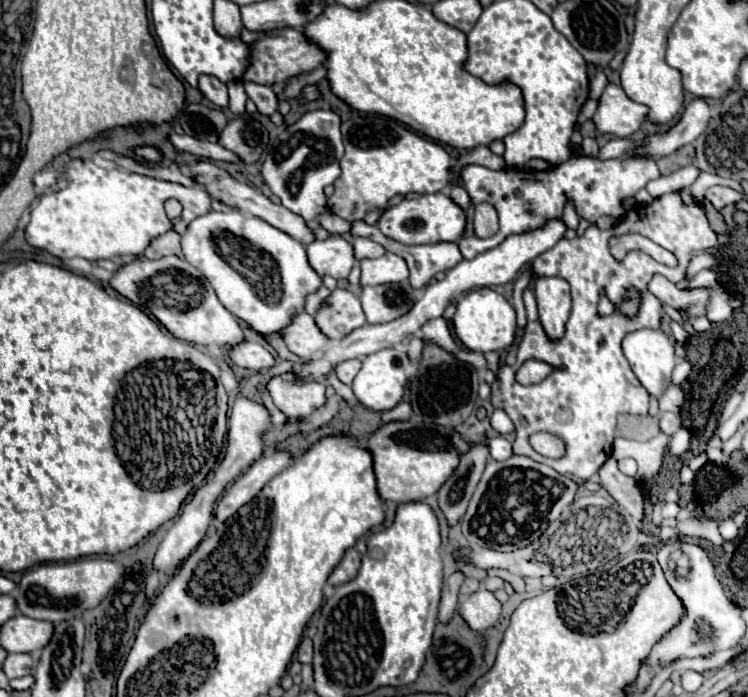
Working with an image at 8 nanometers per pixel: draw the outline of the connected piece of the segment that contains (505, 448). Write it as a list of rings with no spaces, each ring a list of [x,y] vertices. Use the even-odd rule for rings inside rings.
[[[493,437],[493,439],[489,439],[489,453],[497,461],[505,461],[505,459],[513,457],[511,443],[505,437]]]

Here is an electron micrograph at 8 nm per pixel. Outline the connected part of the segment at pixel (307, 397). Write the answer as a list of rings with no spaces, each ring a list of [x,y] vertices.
[[[287,375],[271,379],[267,389],[273,397],[275,407],[291,419],[305,419],[327,401],[325,385],[321,383],[293,385]]]

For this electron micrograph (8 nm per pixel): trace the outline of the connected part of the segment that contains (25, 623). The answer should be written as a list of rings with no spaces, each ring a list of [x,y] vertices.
[[[15,615],[1,627],[1,645],[9,653],[41,651],[45,645],[49,645],[53,633],[55,625],[51,621],[39,621],[27,615]]]

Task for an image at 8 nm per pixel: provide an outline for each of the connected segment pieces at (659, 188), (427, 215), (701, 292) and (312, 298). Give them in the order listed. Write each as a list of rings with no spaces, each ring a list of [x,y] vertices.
[[[689,165],[689,167],[683,167],[674,174],[651,180],[652,182],[647,184],[646,189],[654,198],[657,198],[665,193],[689,187],[697,179],[697,173],[699,173],[697,167]]]
[[[445,193],[419,195],[413,199],[403,199],[399,205],[387,209],[379,219],[379,229],[389,239],[403,245],[433,245],[433,243],[457,243],[465,233],[465,211]]]
[[[655,275],[651,279],[649,291],[657,295],[663,303],[675,307],[677,311],[685,311],[689,317],[703,317],[707,313],[707,305],[713,293],[709,287],[679,289],[673,283],[669,283],[663,275]]]
[[[321,287],[317,293],[313,293],[313,295],[309,295],[309,299],[307,299],[307,305],[305,305],[305,311],[309,313],[309,315],[317,315],[317,311],[323,307],[323,303],[327,301],[327,297],[331,295],[331,289],[327,289],[327,287]]]

